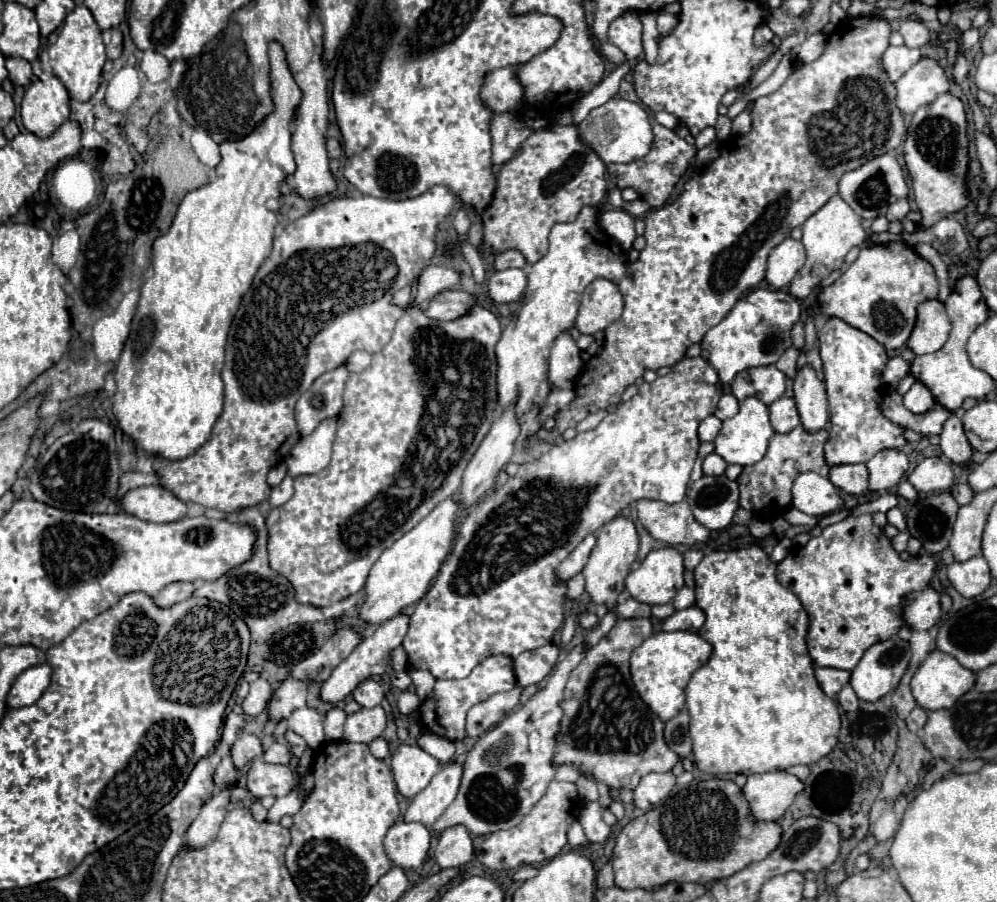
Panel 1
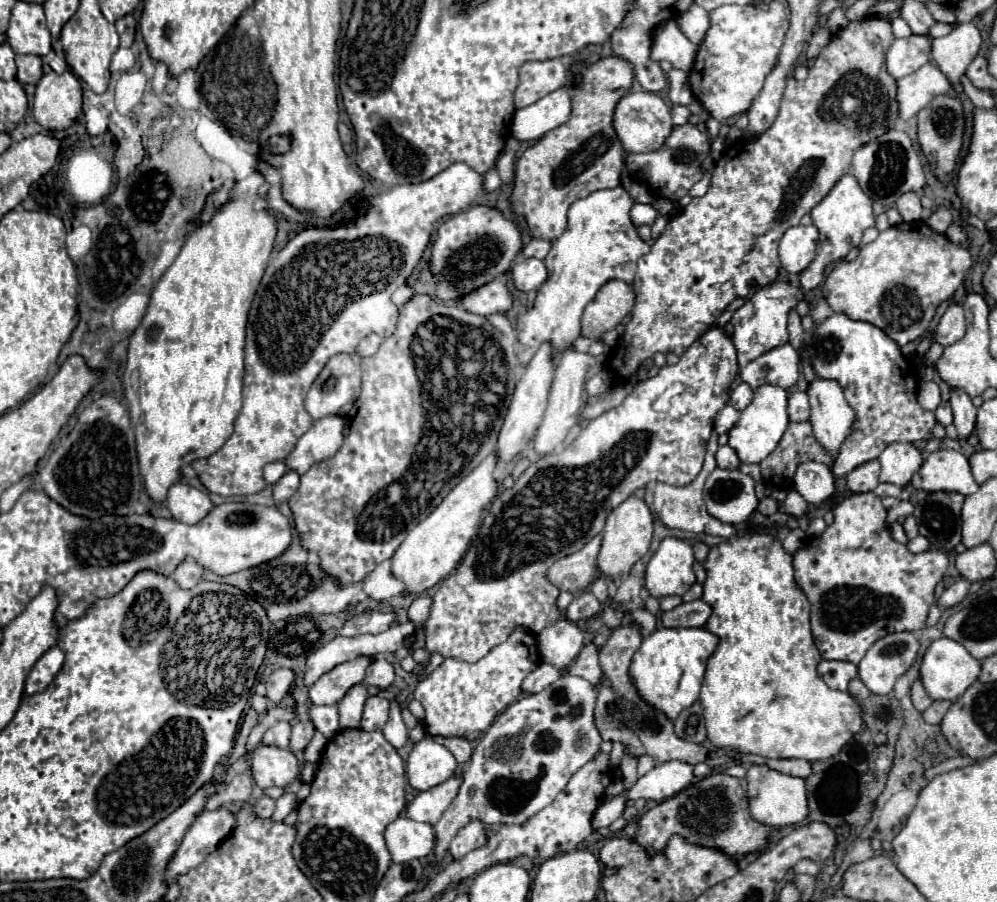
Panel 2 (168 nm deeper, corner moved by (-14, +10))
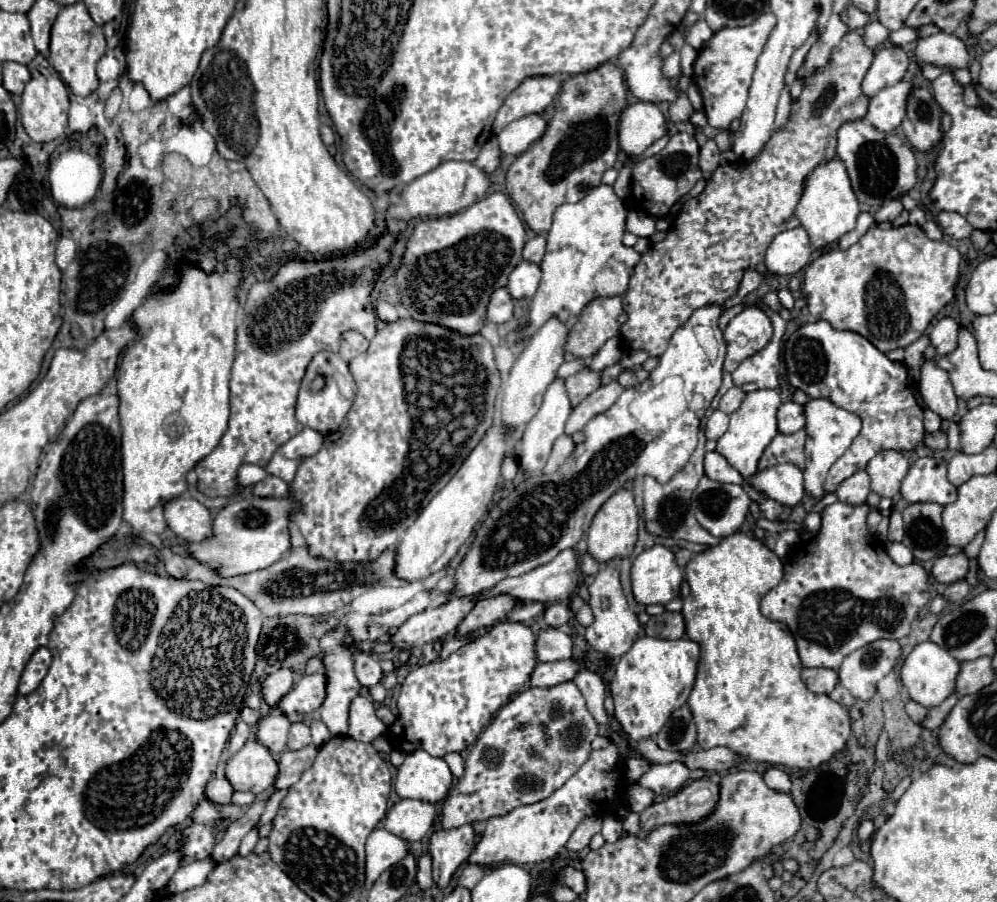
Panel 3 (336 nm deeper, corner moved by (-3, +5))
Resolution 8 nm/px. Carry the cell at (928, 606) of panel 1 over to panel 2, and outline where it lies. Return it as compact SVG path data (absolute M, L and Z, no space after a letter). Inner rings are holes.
M964 578L956 580L950 588L946 588L946 590L944 590L944 594L940 596L938 604L940 604L940 606L954 606L954 604L962 602L962 600L964 600L964 596L968 594L970 586L972 586L972 584L970 584L968 580L964 580Z

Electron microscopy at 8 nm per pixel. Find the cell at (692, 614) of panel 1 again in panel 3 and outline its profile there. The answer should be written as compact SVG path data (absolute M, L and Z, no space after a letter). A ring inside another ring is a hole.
M665 611L661 615L649 617L649 623L645 625L645 633L651 637L661 637L661 639L681 639L685 637L683 615Z

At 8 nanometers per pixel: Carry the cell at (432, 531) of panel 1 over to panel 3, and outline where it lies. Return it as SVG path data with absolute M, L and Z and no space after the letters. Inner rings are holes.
M493 425L485 439L471 451L453 479L431 499L417 521L407 529L395 549L395 575L403 581L421 581L449 565L459 547L473 535L475 527L487 515L497 481L501 481L501 461L507 449L507 431Z

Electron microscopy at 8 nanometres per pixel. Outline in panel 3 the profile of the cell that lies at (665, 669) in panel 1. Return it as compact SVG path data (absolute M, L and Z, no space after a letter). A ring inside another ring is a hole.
M639 637L633 647L615 665L611 693L615 701L615 717L627 731L629 739L639 741L655 737L667 723L671 713L685 705L697 673L699 645L687 637L669 641L659 637Z

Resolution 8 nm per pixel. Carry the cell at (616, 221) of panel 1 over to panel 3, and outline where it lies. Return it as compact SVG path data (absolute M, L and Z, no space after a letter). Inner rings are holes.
M629 211L627 215L627 231L637 237L651 237L655 233L655 219L641 211Z

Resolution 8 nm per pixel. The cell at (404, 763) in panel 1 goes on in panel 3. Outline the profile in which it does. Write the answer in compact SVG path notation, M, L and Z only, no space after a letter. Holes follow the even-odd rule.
M423 749L409 753L395 777L395 791L401 799L421 799L429 803L441 801L453 783L453 775L441 757L433 757Z

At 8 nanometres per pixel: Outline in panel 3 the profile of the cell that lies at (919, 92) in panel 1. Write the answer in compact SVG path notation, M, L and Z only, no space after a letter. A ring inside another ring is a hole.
M901 81L897 85L881 89L875 97L869 101L869 111L865 119L875 125L879 131L891 133L895 131L907 111L907 99L913 91L913 85L909 81Z

